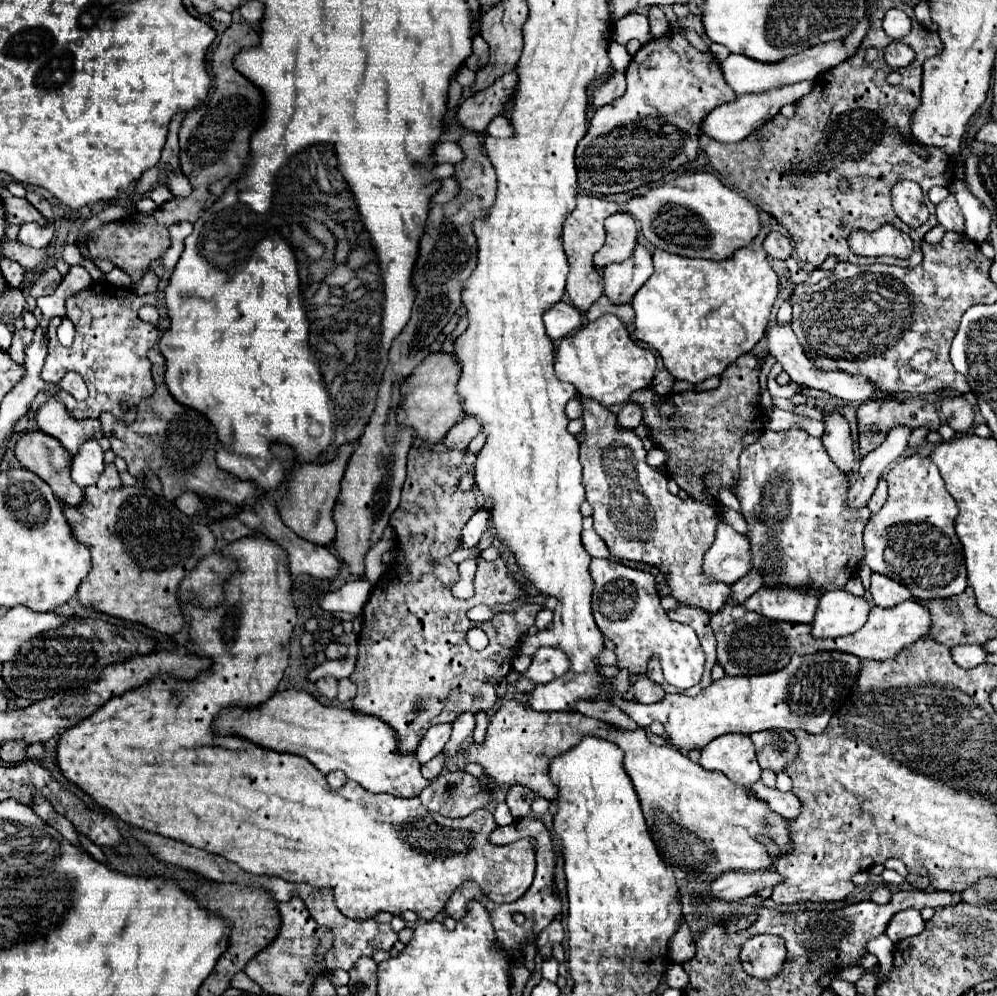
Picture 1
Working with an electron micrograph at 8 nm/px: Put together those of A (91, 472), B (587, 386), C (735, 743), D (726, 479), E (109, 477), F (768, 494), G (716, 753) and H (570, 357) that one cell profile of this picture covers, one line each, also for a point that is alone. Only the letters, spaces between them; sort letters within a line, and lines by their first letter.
A
B H
C G
D
E
F

